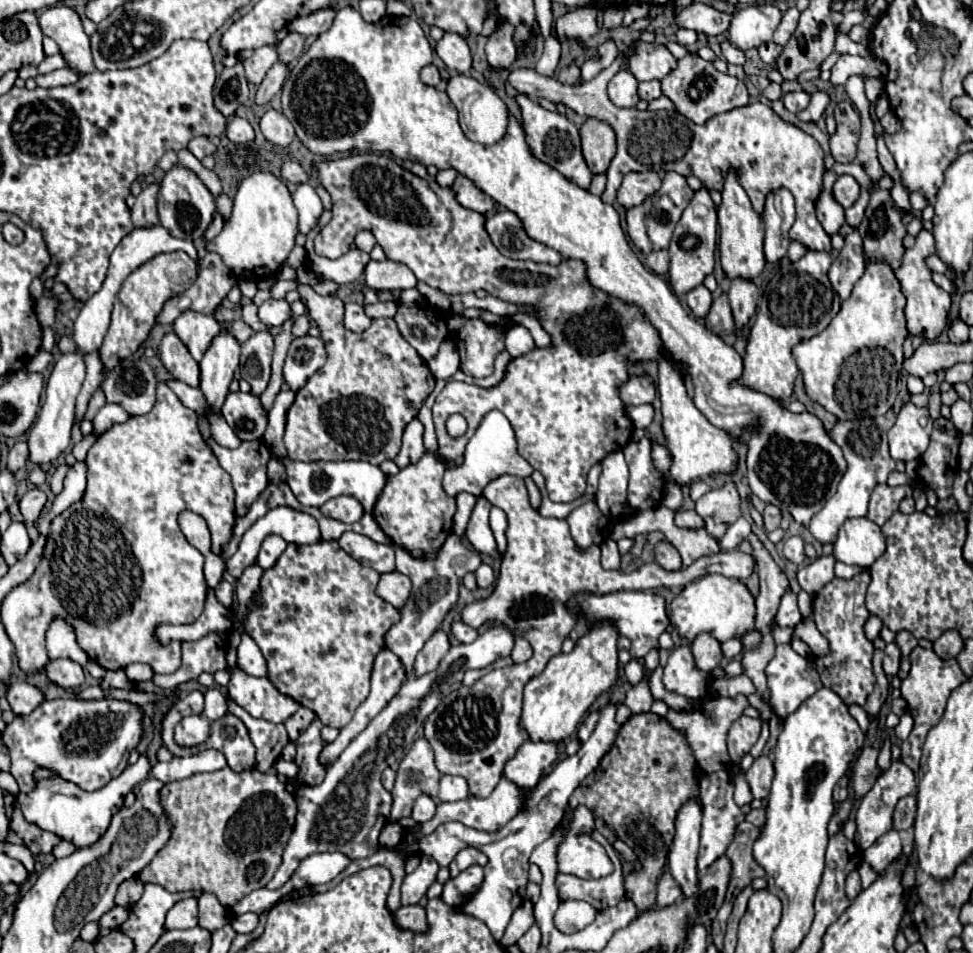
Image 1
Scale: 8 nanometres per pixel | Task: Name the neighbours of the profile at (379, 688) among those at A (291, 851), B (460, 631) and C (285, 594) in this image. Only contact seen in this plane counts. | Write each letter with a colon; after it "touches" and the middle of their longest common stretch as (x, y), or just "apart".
A: touches (369, 722)
B: apart
C: touches (369, 689)

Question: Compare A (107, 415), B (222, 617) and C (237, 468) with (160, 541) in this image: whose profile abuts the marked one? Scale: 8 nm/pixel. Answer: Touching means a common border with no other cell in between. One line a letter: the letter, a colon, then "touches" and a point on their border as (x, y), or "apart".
A: touches (115, 425)
B: touches (177, 624)
C: touches (228, 474)

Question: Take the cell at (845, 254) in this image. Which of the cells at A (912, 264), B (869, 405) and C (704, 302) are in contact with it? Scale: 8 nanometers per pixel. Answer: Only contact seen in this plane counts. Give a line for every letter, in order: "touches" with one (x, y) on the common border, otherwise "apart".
A: apart
B: touches (856, 281)
C: apart

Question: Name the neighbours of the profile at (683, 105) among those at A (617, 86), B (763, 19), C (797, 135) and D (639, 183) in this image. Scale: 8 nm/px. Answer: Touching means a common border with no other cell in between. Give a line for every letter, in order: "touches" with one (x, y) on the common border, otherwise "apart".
A: apart
B: apart
C: touches (709, 118)
D: apart

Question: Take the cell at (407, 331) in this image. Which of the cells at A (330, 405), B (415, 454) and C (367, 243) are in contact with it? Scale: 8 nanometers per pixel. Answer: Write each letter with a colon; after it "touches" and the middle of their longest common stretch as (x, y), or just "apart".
A: touches (408, 342)
B: apart
C: apart

